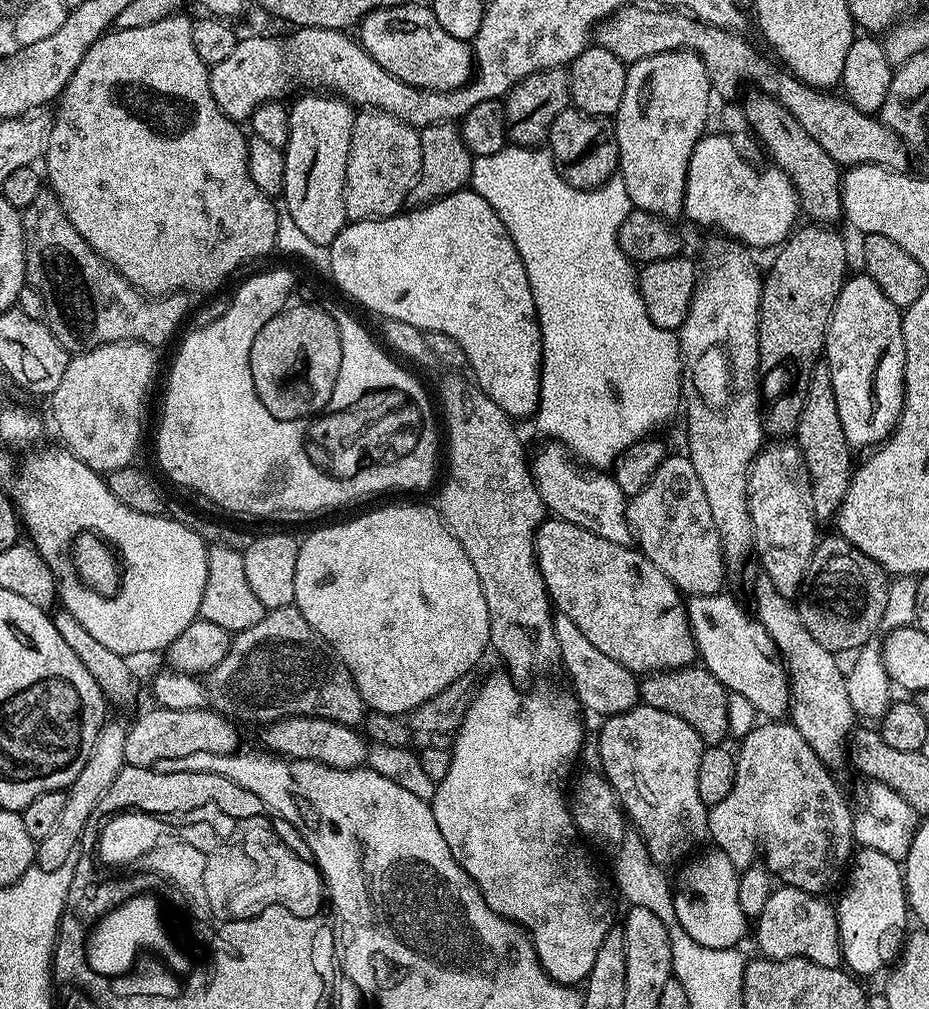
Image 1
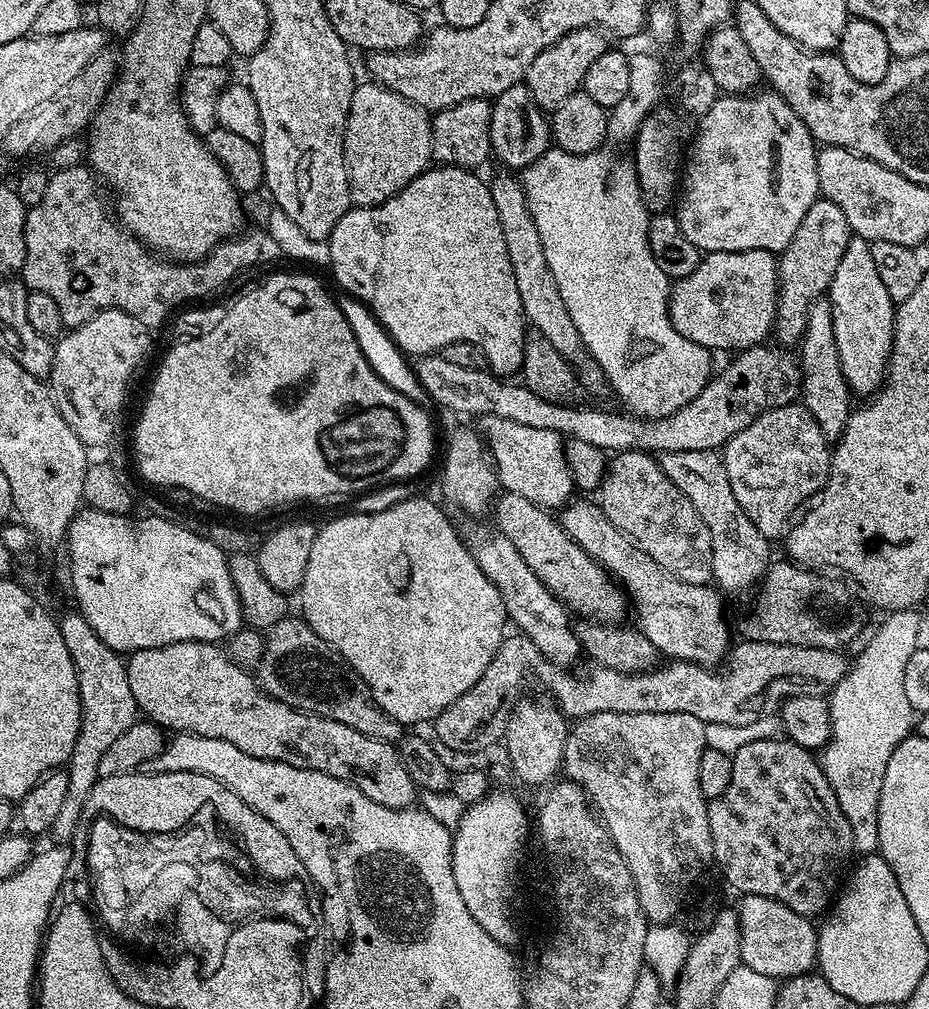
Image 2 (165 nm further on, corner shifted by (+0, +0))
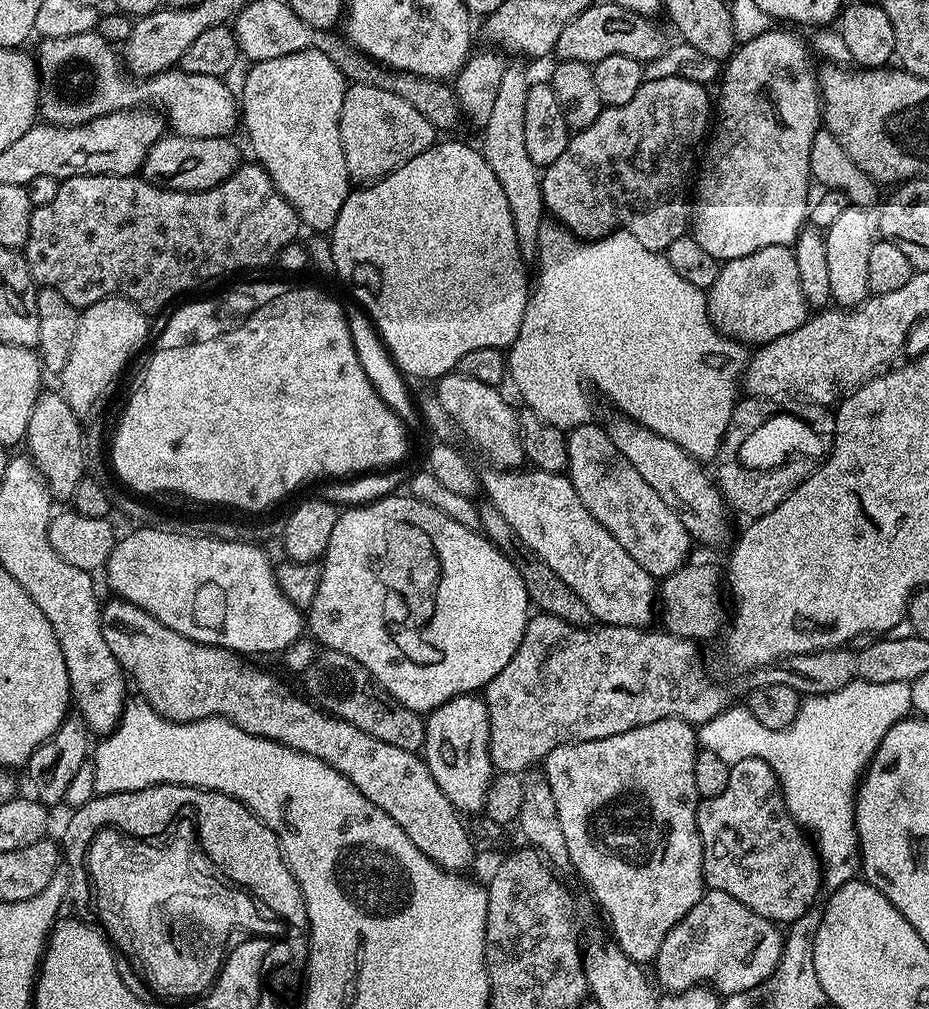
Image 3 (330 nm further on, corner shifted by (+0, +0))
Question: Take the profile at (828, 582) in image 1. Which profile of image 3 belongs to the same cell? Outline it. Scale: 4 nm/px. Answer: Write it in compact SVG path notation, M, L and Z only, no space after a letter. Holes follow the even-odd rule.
M689 562L663 577L658 588L658 616L664 619L663 631L697 642L716 631L717 635L726 620L726 600L720 597L720 588L722 592L722 572L712 564Z

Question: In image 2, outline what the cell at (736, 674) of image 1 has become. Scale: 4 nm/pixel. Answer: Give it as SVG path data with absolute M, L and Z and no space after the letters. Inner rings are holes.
M580 499L584 500L569 500L559 513L558 521L566 534L578 542L581 550L618 581L630 601L631 611L636 611L635 623L641 634L654 644L661 657L689 660L691 664L705 666L719 665L730 651L728 620L724 617L721 593L708 584L691 584L674 578L662 570L662 566L658 566L650 554L632 543L630 537L622 534L622 530L618 530L618 526L606 518L599 503L592 501L591 504L588 501L591 499Z

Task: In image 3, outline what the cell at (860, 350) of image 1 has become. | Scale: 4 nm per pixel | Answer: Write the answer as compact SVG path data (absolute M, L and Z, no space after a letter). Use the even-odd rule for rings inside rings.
M850 206L842 210L834 226L826 229L824 237L826 238L826 263L828 273L830 273L832 299L841 309L851 310L863 300L868 299L870 295L868 290L870 246L874 246L878 239L873 213L867 208Z

